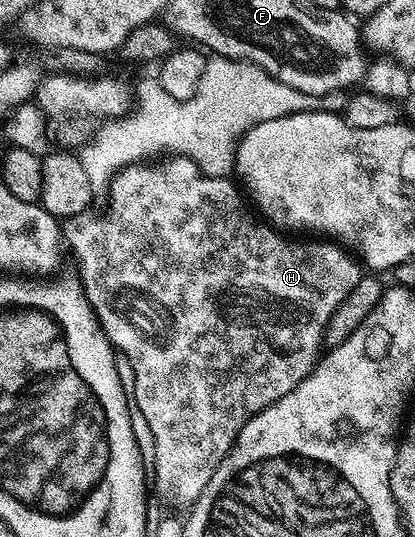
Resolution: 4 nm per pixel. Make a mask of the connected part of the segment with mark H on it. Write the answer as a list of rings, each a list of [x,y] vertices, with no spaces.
[[[173,157],[168,161],[135,163],[120,171],[112,181],[109,192],[111,208],[108,209],[107,215],[91,215],[92,213],[74,215],[61,227],[61,235],[66,246],[68,243],[75,254],[75,263],[79,266],[77,278],[83,284],[85,297],[95,311],[99,324],[103,326],[107,340],[122,358],[123,355],[127,358],[126,366],[135,378],[134,395],[137,397],[137,405],[141,409],[141,414],[145,416],[145,422],[149,424],[149,430],[153,432],[156,465],[154,486],[160,487],[169,498],[176,499],[184,505],[190,505],[201,497],[217,465],[221,465],[221,461],[231,451],[239,430],[254,415],[261,413],[281,397],[285,397],[285,393],[297,389],[299,382],[312,371],[321,355],[319,347],[321,348],[323,343],[323,328],[333,317],[337,305],[341,305],[341,301],[345,301],[345,297],[353,293],[353,285],[357,285],[361,278],[360,264],[354,258],[351,260],[347,256],[350,254],[340,244],[334,241],[291,244],[283,236],[286,234],[280,233],[262,218],[254,219],[251,216],[252,208],[250,206],[247,208],[243,204],[244,196],[240,188],[234,182],[231,184],[231,181],[227,177],[202,174],[191,159],[182,157]]]

